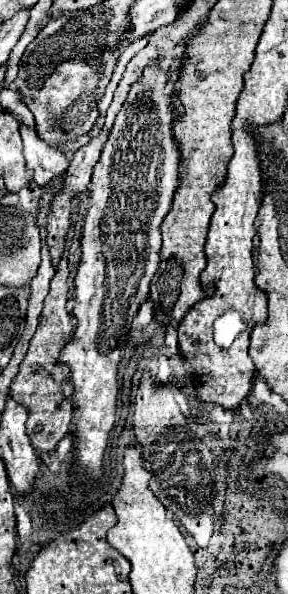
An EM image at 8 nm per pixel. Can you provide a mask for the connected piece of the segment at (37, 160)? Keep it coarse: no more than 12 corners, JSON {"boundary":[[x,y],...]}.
{"boundary":[[20,126],[26,162],[42,188],[66,174],[70,162]]}

